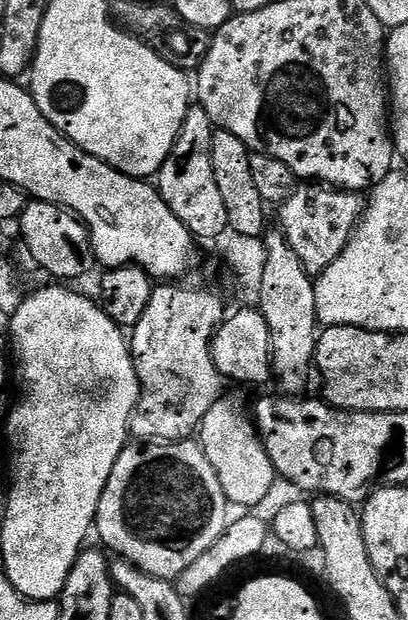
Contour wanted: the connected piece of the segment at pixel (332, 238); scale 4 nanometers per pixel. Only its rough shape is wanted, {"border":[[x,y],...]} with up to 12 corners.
{"border":[[301,184],[280,230],[314,276],[347,248],[367,202]]}

